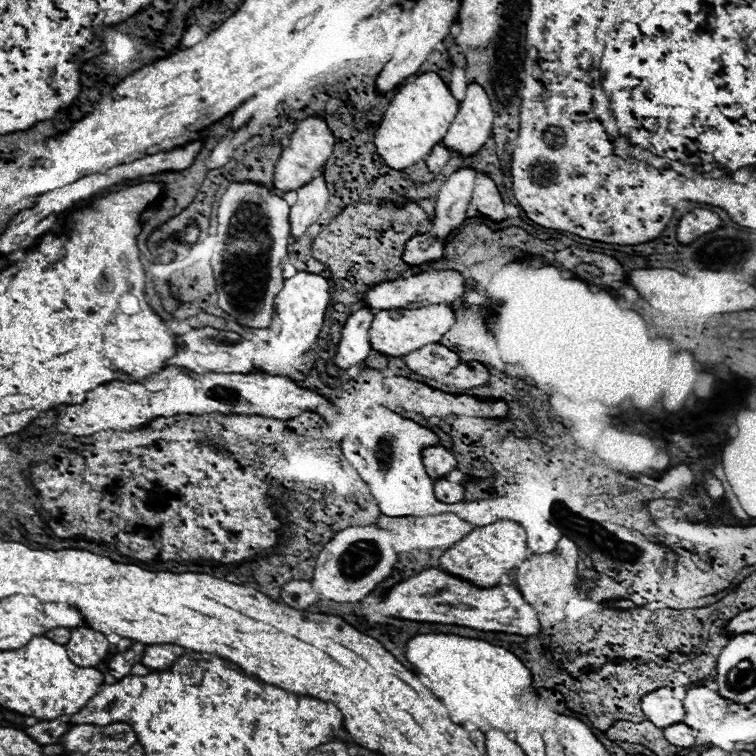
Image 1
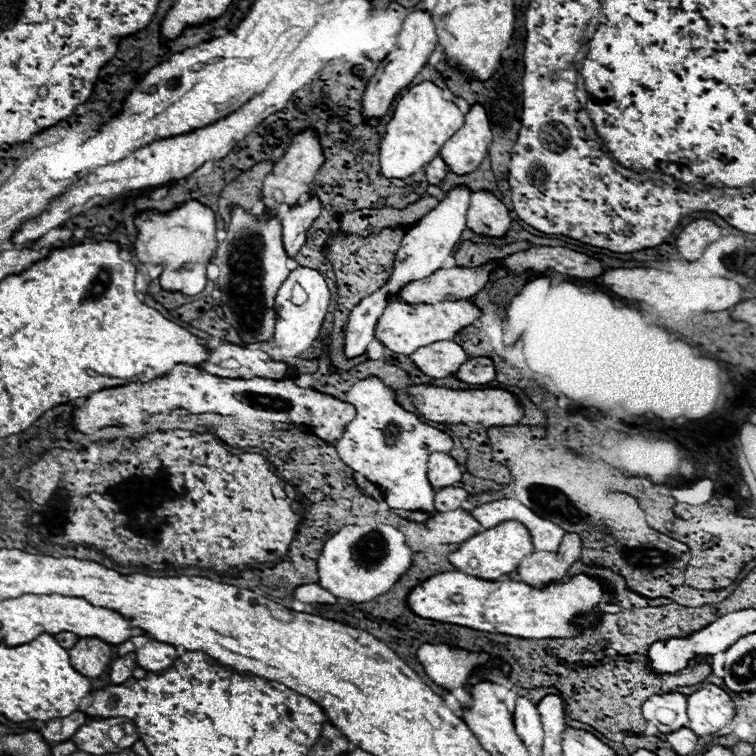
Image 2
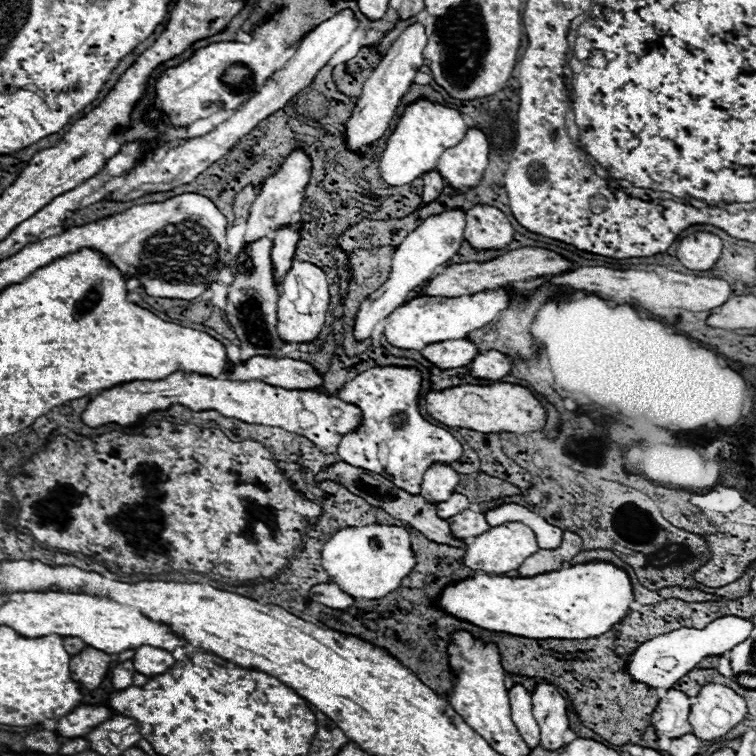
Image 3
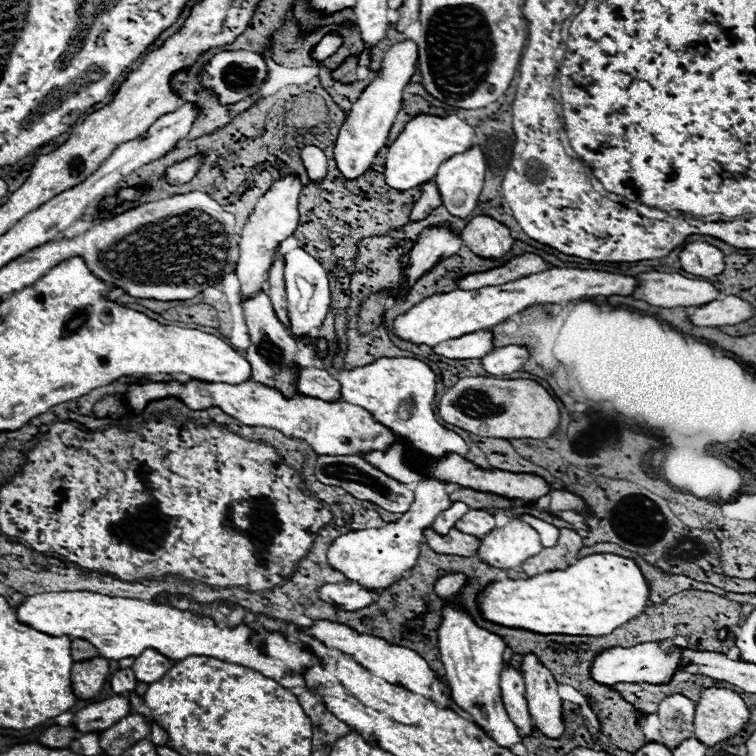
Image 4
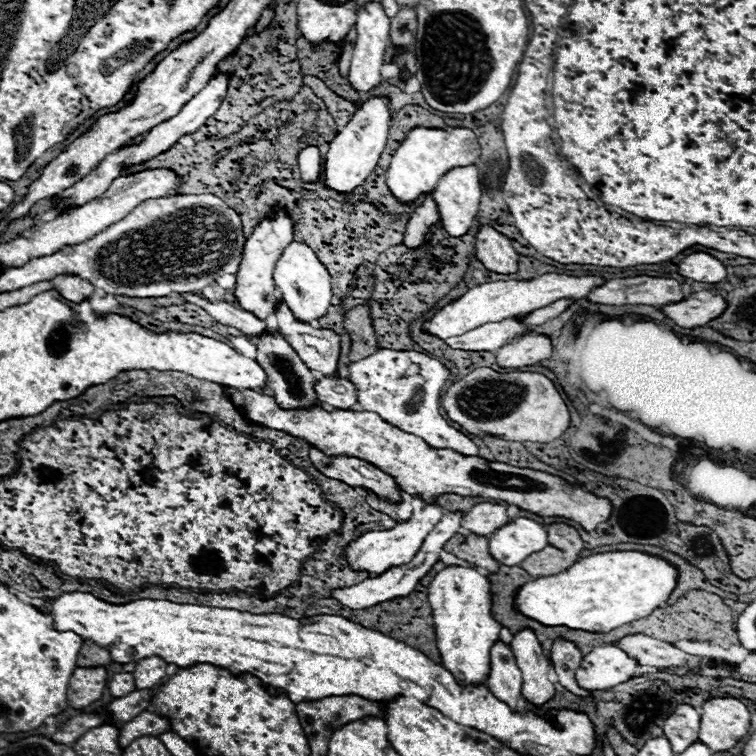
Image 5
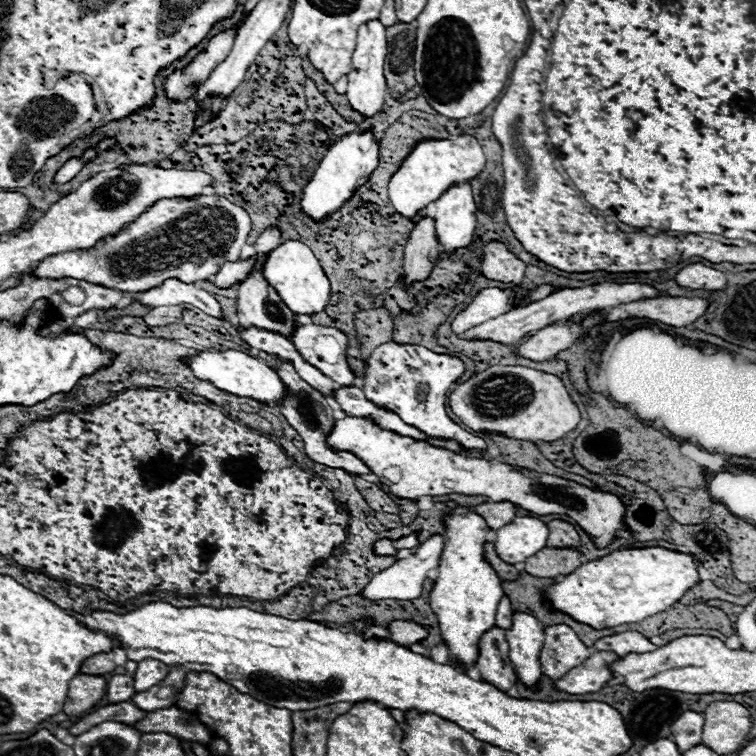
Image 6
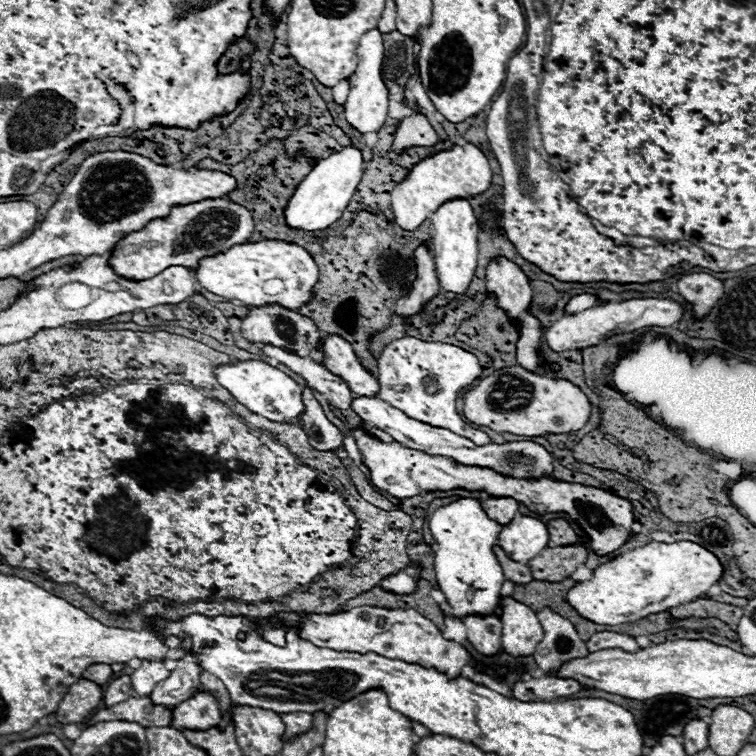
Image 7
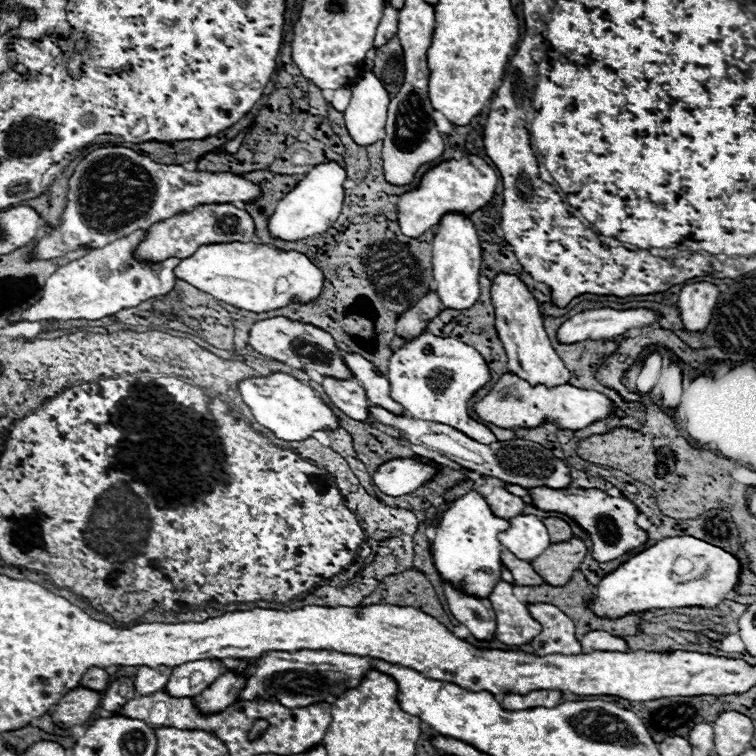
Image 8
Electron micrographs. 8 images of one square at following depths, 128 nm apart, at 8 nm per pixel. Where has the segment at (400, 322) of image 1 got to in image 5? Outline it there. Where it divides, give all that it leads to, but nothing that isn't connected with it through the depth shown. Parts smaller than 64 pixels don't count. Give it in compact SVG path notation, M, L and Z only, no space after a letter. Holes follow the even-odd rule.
M548 272L548 274L536 276L532 280L500 280L500 282L480 284L480 286L470 288L460 298L450 300L442 308L438 308L432 314L432 318L428 318L422 324L422 330L440 338L440 340L446 340L446 338L460 336L468 330L474 330L474 328L488 324L488 322L502 322L506 318L544 308L544 306L548 306L560 298L572 298L572 300L586 298L592 292L592 288L602 286L604 282L606 280L598 278L598 276L566 276L566 274Z

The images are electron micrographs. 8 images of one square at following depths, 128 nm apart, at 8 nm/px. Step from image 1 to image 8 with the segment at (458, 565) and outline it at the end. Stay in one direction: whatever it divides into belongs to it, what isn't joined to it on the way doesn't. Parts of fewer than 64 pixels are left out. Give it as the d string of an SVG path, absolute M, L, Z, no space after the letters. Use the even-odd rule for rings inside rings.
M520 514L512 518L510 528L500 532L498 540L502 542L502 546L512 550L516 558L524 558L526 562L532 562L550 546L546 526L532 514Z

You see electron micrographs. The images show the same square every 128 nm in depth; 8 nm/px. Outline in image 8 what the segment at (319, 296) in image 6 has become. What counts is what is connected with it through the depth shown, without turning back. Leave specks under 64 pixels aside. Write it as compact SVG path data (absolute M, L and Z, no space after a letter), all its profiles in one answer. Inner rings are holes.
M252 242L200 246L190 258L184 258L176 266L174 274L194 288L250 312L270 312L292 302L312 302L320 294L324 282L322 272L302 252L276 250Z

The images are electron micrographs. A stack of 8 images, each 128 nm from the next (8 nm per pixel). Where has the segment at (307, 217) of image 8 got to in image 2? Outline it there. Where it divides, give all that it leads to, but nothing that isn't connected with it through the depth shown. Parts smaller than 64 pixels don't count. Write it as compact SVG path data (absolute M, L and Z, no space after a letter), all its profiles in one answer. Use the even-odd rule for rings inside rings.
M416 10L416 12L408 14L408 18L404 20L400 38L398 38L398 46L386 56L386 60L382 60L380 68L374 72L374 76L366 84L362 116L366 120L382 118L390 110L390 106L392 106L394 98L400 94L400 90L406 88L412 82L412 78L422 70L422 66L428 62L428 56L434 52L436 46L438 46L438 36L436 36L432 16L426 10Z

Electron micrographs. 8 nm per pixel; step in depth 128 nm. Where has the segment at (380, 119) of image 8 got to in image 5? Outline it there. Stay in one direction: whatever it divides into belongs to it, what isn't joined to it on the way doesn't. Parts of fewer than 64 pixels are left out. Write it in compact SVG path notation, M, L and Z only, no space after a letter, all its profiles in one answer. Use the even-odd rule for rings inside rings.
M368 2L368 6L358 10L356 32L358 32L358 36L356 36L356 46L354 46L354 56L352 56L348 80L358 92L368 92L380 84L380 78L382 78L380 70L384 64L382 58L384 58L384 52L390 44L390 18L384 14L382 2Z

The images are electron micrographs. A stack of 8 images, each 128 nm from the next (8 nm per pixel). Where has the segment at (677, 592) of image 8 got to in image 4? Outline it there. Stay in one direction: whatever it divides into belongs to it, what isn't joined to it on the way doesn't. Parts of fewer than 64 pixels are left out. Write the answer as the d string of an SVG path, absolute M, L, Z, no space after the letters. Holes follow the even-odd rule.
M590 554L586 558L580 558L576 564L568 566L566 570L552 570L552 572L544 572L540 576L530 576L524 580L506 578L506 580L492 582L478 594L476 604L484 620L500 624L500 626L532 630L536 634L604 636L644 612L648 604L648 586L634 560L620 558L616 554Z

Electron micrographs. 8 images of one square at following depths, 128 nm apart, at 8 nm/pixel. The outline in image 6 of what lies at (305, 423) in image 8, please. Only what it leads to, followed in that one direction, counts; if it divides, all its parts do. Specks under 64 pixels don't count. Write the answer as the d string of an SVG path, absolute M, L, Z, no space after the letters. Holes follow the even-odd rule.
M202 350L192 358L184 358L184 362L190 366L190 370L196 374L196 378L204 378L212 382L216 388L226 390L236 396L248 396L256 402L278 402L286 396L286 388L278 374L264 362L254 360L250 354L238 352L238 350Z

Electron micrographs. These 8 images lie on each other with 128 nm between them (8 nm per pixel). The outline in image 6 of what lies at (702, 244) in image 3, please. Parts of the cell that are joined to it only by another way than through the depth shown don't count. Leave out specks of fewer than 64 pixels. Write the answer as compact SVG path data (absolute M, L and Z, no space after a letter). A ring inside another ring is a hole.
M700 262L684 266L676 274L676 282L680 286L690 288L704 288L704 290L720 290L726 286L726 276L720 270L714 270L710 266L704 266Z

